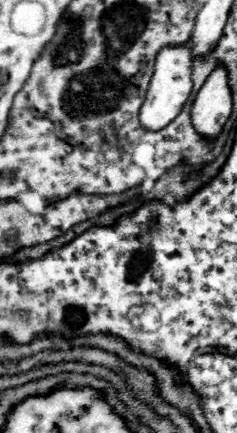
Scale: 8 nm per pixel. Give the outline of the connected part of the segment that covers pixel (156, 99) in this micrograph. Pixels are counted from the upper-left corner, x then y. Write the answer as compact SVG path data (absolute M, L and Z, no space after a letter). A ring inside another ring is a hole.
M188 45L184 47L166 47L164 51L160 51L160 55L156 57L156 71L152 75L150 81L150 89L148 95L144 99L144 105L140 107L140 127L146 131L160 131L164 129L168 123L172 123L176 119L176 115L182 111L190 91L192 91L192 53L188 51Z

